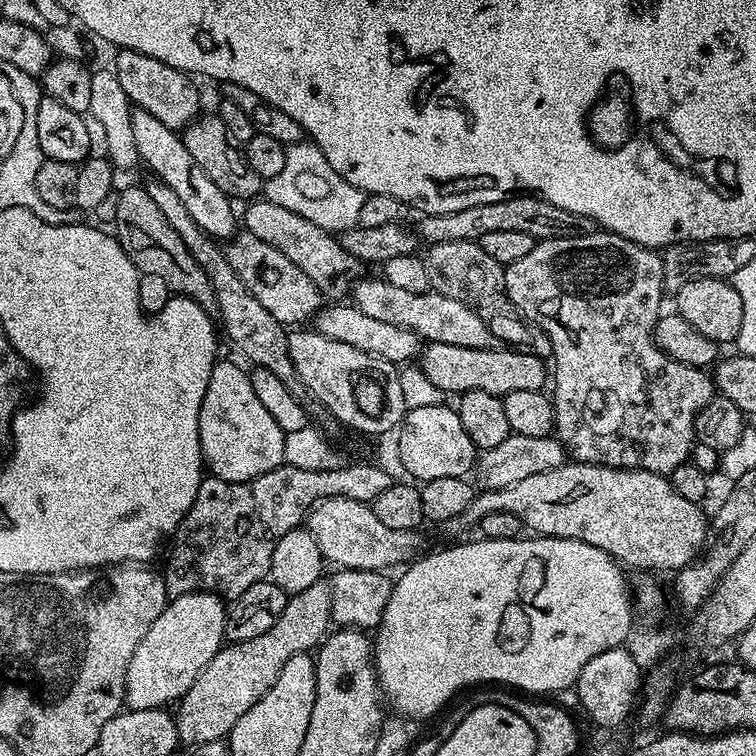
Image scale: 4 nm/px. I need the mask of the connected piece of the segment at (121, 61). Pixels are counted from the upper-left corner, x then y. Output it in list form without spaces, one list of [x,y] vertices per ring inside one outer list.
[[[119,49],[115,53],[114,69],[122,89],[137,109],[154,115],[163,125],[175,130],[183,130],[201,115],[200,92],[196,89],[197,81],[187,72],[180,72],[150,54],[138,54],[138,50]]]

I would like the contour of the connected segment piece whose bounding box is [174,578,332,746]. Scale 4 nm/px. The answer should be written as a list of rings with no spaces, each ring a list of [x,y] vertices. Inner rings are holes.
[[[322,578],[314,582],[314,586],[289,595],[286,610],[282,610],[278,622],[274,622],[266,634],[221,647],[220,652],[210,658],[206,670],[198,674],[194,686],[178,701],[174,719],[179,743],[185,746],[223,741],[242,714],[274,686],[282,666],[296,654],[311,653],[323,641],[332,624],[331,597],[331,583]]]

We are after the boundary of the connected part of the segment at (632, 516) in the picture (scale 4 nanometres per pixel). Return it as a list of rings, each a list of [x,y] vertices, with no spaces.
[[[573,461],[565,462],[562,467],[555,467],[554,470],[543,471],[542,474],[522,478],[512,486],[485,489],[477,493],[470,506],[458,518],[448,520],[446,528],[447,531],[456,532],[470,525],[477,525],[487,514],[510,513],[518,518],[527,531],[530,529],[535,535],[586,542],[610,553],[614,560],[625,567],[632,566],[640,572],[677,572],[701,555],[707,545],[710,526],[707,515],[704,516],[702,511],[701,505],[687,501],[674,490],[669,477],[652,471]]]

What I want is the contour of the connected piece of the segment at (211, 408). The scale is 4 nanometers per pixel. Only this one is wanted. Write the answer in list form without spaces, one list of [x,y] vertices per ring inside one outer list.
[[[217,359],[214,370],[210,370],[206,398],[202,398],[198,414],[198,434],[200,455],[207,471],[226,482],[244,483],[258,479],[260,475],[284,463],[285,432],[254,395],[248,372],[240,369],[232,360]]]

